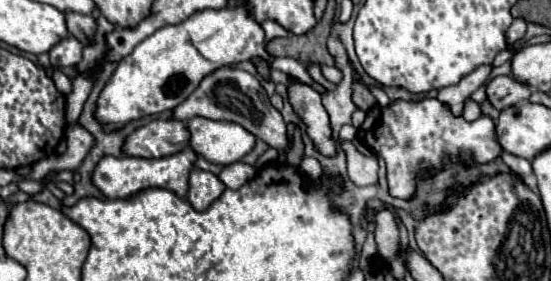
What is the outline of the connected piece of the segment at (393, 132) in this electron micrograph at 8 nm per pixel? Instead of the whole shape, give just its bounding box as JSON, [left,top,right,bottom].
[360,99,532,199]

